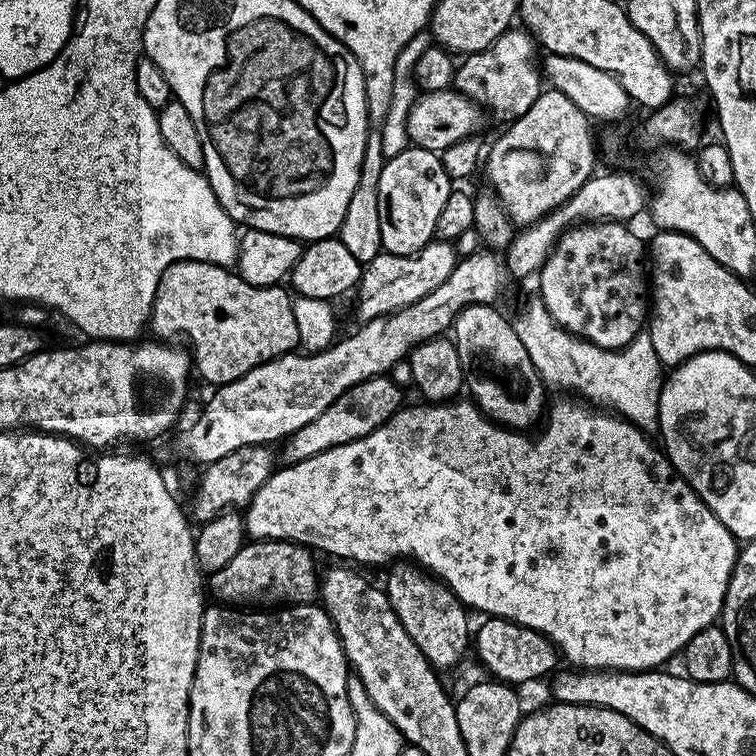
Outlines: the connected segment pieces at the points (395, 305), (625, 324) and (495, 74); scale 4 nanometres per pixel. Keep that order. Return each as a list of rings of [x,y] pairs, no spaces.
[[[441,238],[433,239],[421,252],[414,256],[399,256],[380,251],[373,260],[367,261],[360,276],[358,293],[360,301],[356,304],[356,312],[361,321],[373,320],[379,316],[388,316],[399,308],[418,302],[418,298],[426,298],[430,290],[438,290],[446,278],[456,269],[458,252]]]
[[[589,222],[586,224],[578,224],[575,228],[569,228],[567,232],[561,236],[560,241],[556,243],[548,261],[538,273],[538,281],[540,280],[539,299],[543,300],[546,310],[554,318],[554,322],[560,327],[572,333],[574,336],[580,337],[582,340],[594,342],[594,346],[602,346],[603,348],[624,348],[632,343],[632,339],[640,332],[645,331],[646,321],[650,316],[650,268],[646,263],[646,244],[639,240],[634,233],[631,232],[629,225],[624,222]]]
[[[520,26],[513,27],[486,50],[469,52],[459,61],[454,81],[455,91],[470,98],[489,113],[497,112],[505,116],[505,121],[511,122],[526,114],[526,110],[530,110],[530,106],[534,106],[540,97],[542,68],[535,60],[536,52],[538,45],[532,33]]]

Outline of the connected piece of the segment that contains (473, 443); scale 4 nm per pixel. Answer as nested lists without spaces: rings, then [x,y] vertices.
[[[457,398],[451,402],[419,402],[413,408],[405,406],[366,438],[322,450],[322,454],[314,454],[314,458],[306,458],[297,464],[277,467],[243,513],[247,535],[256,542],[291,540],[317,553],[337,556],[340,559],[337,561],[355,562],[357,565],[388,566],[401,558],[411,558],[437,580],[443,580],[445,586],[473,613],[484,612],[485,617],[497,616],[543,634],[556,645],[559,655],[572,663],[569,665],[573,669],[616,669],[622,672],[659,669],[667,665],[664,663],[671,656],[679,657],[698,630],[713,627],[721,619],[726,590],[736,565],[738,541],[730,530],[726,530],[726,526],[722,526],[722,522],[718,522],[700,495],[676,473],[663,447],[655,439],[652,441],[645,429],[583,399],[560,399],[564,400],[547,409],[536,444],[523,431],[506,428],[491,420],[468,398]]]

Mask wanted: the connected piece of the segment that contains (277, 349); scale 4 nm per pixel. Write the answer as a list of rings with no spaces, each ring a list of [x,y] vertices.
[[[173,260],[158,282],[150,332],[152,328],[156,338],[185,336],[192,343],[190,359],[198,376],[200,372],[212,386],[229,384],[268,360],[289,355],[299,345],[293,297],[282,289],[250,286],[223,264]]]

